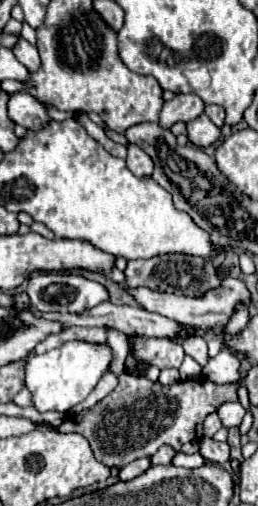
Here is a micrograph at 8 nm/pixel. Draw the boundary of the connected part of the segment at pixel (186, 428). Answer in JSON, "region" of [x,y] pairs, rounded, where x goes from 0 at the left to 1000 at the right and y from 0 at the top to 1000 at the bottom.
{"region":[[[283,644],[229,660],[186,664],[140,684],[132,696],[174,698],[279,672],[426,680],[442,698],[422,733],[453,741],[457,763],[395,794],[380,794],[380,802],[295,822],[295,838],[287,838],[295,842],[287,854],[349,870],[372,909],[419,925],[465,929],[550,901],[589,901],[636,877],[659,877],[674,889],[698,889],[698,881],[721,874],[767,874],[783,866],[791,826],[860,802],[860,771],[891,771],[891,791],[899,791],[899,759],[845,763],[814,751],[752,747],[713,755],[698,751],[667,763],[628,763],[612,755],[605,759],[581,755],[558,743],[535,747],[527,739],[488,733],[481,715],[504,690],[496,664],[434,648],[411,652],[411,648]]]}

